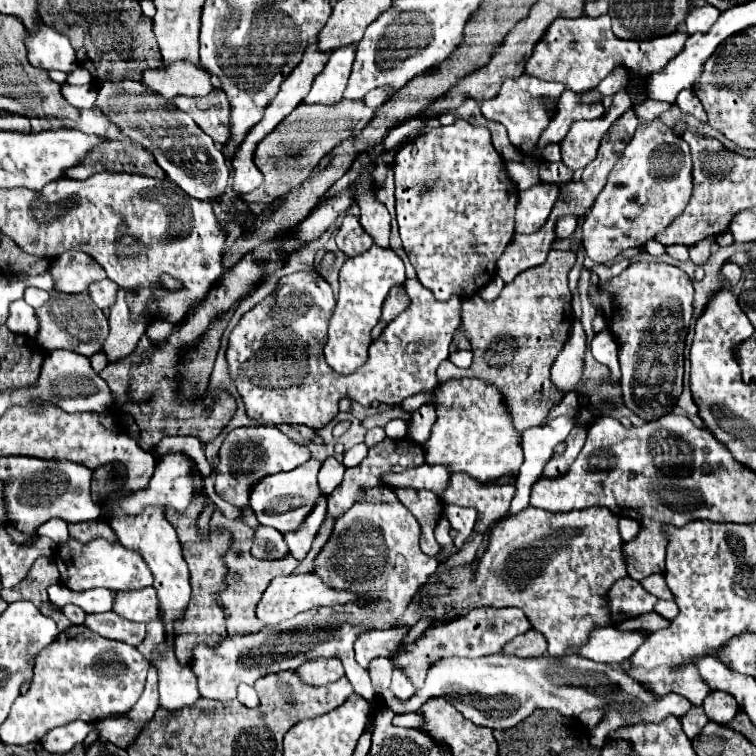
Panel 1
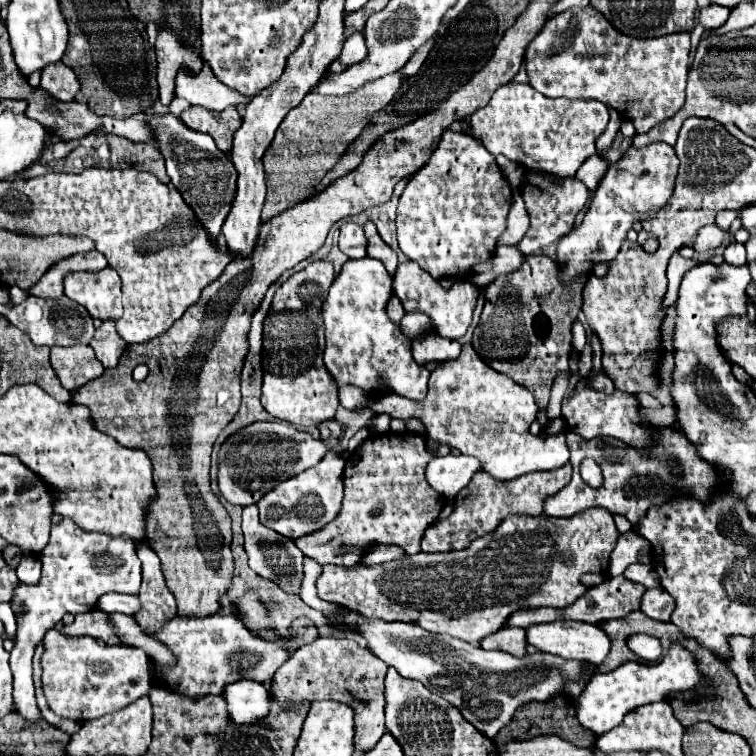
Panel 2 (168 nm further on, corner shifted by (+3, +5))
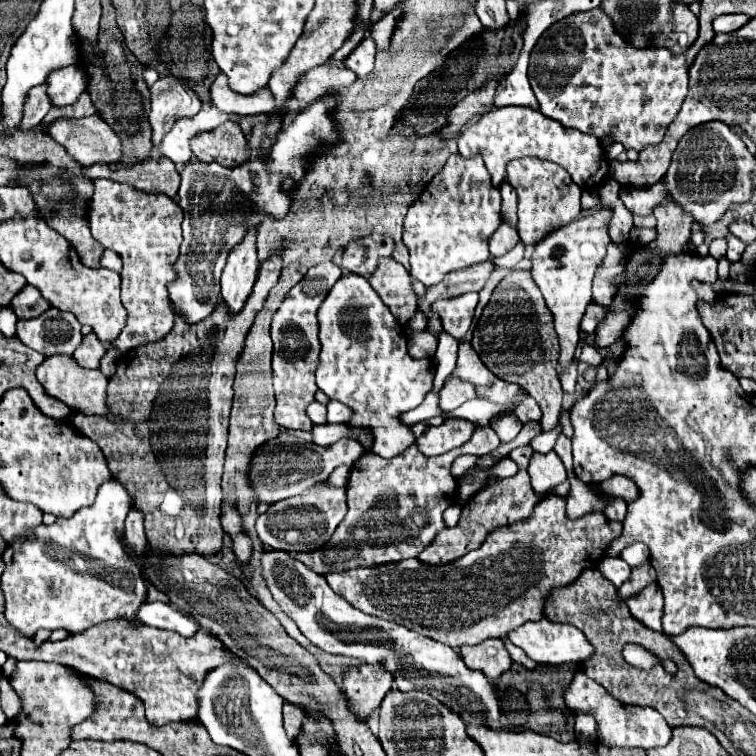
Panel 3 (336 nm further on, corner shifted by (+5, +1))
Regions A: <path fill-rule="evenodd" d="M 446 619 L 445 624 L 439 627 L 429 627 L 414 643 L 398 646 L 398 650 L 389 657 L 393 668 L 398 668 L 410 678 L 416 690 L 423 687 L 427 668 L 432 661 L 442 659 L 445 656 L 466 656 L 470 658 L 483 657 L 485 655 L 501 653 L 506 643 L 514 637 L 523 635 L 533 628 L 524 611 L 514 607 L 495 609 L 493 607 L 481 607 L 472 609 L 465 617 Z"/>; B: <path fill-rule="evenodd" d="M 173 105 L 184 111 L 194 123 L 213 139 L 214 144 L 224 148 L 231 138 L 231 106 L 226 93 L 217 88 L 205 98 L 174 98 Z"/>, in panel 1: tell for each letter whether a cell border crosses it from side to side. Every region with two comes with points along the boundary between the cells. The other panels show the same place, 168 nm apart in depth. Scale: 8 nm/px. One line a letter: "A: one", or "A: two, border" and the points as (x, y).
A: one
B: one

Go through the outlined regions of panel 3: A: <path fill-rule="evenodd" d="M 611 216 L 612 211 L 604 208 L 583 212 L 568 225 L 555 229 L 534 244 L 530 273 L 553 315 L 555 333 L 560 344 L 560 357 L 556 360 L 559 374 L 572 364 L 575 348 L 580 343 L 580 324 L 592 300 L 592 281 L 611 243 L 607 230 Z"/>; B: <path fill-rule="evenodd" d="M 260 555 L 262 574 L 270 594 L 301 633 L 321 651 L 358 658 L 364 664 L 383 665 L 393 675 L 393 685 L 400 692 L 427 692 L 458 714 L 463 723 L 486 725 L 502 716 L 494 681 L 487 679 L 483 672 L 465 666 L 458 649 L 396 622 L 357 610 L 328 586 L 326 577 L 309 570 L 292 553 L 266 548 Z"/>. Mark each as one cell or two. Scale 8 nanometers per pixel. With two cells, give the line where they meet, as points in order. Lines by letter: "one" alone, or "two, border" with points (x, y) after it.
A: one
B: one

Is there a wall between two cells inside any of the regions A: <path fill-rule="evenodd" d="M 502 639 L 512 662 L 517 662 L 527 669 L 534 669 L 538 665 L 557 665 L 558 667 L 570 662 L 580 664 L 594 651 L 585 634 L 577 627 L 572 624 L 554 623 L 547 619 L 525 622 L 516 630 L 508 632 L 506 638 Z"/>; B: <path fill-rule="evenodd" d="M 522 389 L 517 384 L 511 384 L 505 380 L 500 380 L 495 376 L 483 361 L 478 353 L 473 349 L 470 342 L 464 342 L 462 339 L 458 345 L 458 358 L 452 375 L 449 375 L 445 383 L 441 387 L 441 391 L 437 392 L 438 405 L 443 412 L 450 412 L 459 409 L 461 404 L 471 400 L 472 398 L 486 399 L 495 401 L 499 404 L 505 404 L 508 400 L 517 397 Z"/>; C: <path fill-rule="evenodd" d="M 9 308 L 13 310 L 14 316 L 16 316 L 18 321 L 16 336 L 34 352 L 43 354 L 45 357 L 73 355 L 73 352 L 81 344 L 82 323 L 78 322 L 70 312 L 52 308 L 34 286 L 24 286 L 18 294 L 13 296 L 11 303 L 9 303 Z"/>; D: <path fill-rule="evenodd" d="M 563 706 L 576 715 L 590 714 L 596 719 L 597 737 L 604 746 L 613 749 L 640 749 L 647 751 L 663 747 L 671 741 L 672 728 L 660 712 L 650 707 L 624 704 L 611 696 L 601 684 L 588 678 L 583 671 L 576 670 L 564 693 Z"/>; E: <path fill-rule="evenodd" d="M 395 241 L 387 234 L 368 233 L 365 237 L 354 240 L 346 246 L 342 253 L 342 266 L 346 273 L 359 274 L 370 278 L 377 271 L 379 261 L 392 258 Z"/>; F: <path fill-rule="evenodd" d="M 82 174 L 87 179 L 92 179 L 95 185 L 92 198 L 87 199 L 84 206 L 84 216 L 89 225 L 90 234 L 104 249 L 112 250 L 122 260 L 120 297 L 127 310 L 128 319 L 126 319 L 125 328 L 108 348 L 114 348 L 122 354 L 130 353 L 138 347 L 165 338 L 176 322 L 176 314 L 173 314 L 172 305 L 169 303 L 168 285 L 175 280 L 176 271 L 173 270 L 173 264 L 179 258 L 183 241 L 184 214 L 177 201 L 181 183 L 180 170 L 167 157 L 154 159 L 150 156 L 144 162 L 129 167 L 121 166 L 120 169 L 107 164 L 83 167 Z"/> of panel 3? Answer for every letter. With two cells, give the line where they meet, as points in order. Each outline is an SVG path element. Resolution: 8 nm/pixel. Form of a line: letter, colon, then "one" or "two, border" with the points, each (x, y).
A: two, border (506, 638), (522, 651), (537, 665)
B: two, border (452, 375), (457, 375), (461, 379), (471, 382), (475, 387), (478, 397)
C: two, border (51, 307), (37, 317), (20, 319), (18, 321)
D: one
E: one
F: two, border (94, 181), (107, 177), (128, 183), (139, 190), (164, 193), (176, 199)

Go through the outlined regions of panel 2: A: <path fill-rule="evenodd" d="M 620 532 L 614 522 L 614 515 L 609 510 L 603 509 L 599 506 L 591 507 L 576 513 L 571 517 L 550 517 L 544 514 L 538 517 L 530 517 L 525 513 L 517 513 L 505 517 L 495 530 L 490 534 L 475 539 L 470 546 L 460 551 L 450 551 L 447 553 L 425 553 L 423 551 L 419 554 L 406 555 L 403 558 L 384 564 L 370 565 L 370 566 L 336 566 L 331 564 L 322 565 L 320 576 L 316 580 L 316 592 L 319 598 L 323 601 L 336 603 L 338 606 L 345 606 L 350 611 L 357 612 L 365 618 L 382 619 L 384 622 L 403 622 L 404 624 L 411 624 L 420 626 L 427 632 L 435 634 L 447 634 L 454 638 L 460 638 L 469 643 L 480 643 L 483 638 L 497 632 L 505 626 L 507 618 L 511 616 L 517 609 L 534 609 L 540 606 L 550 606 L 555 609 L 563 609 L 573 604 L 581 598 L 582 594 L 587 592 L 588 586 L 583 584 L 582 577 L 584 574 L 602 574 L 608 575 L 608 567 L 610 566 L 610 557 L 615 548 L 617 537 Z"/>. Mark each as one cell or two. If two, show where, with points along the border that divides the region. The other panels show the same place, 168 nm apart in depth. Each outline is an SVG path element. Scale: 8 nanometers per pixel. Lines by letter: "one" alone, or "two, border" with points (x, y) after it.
A: one

